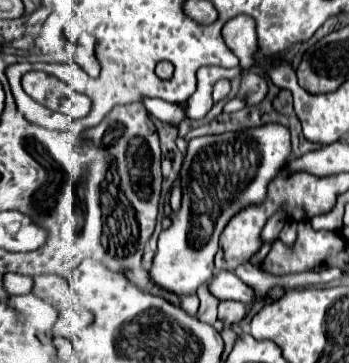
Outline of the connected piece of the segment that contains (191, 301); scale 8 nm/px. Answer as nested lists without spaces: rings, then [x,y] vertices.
[[[187,294],[187,296],[179,296],[179,298],[181,298],[181,308],[183,308],[187,314],[195,316],[195,314],[197,314],[197,308],[199,308],[199,298],[197,298],[197,294]]]

